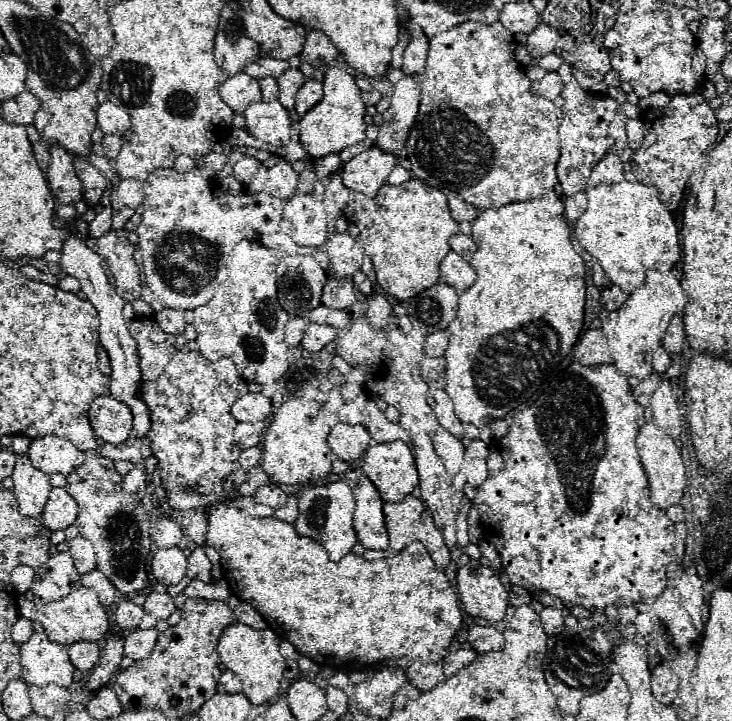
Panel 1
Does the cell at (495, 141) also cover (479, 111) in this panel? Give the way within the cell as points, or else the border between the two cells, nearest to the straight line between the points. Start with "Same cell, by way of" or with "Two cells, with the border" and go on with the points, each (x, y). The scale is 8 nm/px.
Same cell, by way of (498, 114)

